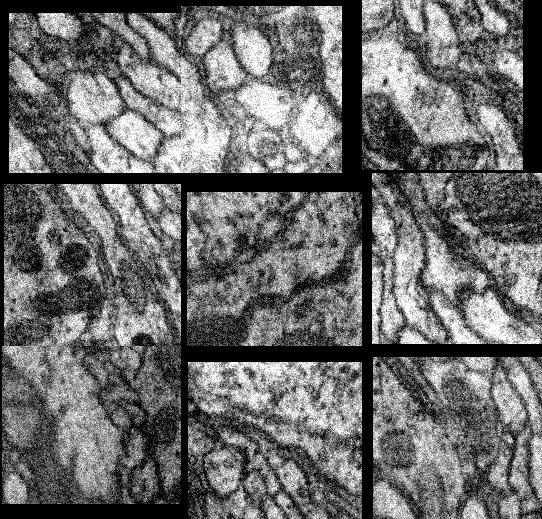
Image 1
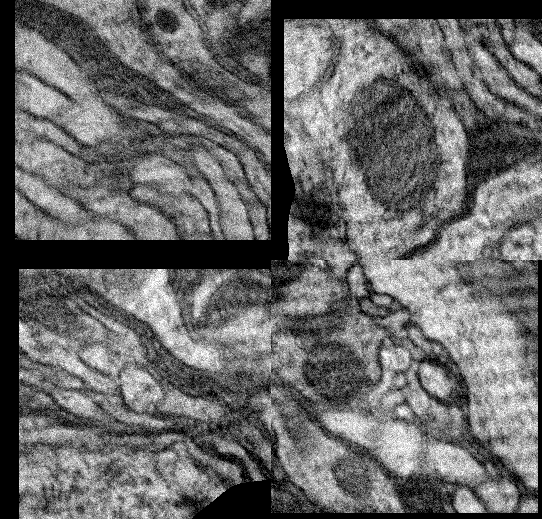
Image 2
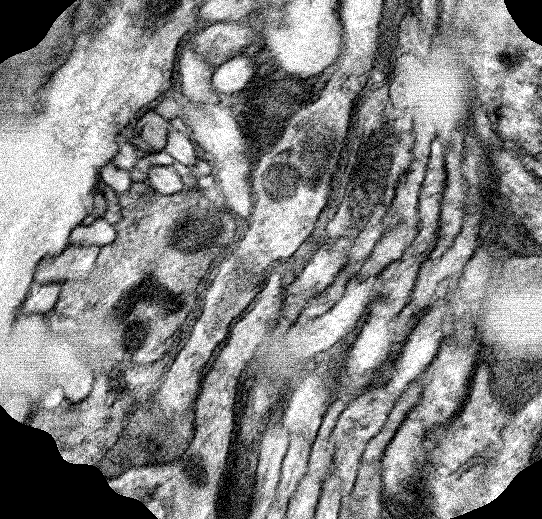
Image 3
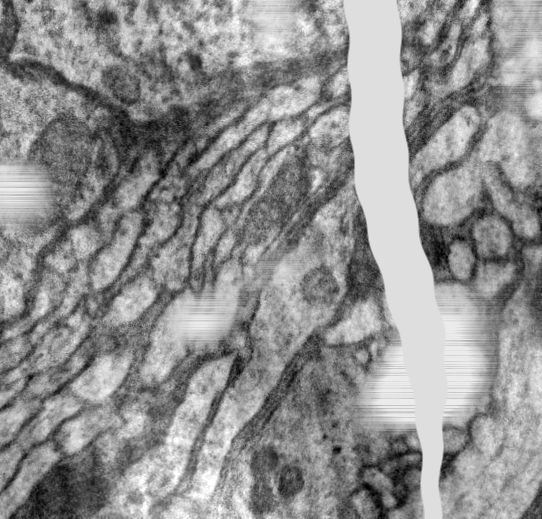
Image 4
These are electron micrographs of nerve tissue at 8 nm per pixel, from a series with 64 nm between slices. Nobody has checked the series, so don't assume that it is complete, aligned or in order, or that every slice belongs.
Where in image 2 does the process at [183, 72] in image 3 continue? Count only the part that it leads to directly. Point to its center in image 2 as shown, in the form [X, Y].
[452, 464]

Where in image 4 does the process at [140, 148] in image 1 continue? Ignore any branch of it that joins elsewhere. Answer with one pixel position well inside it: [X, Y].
[59, 407]

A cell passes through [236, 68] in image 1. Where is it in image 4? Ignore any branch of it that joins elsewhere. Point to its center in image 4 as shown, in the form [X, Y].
[492, 235]

